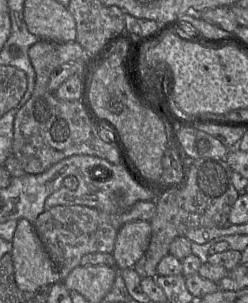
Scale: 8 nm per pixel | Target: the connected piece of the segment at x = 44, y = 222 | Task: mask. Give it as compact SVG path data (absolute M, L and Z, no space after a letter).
M138 201L122 213L106 213L97 208L81 205L59 205L45 209L33 222L45 251L60 273L61 281L89 253L112 254L119 230L134 221L150 222L157 210L156 201Z

